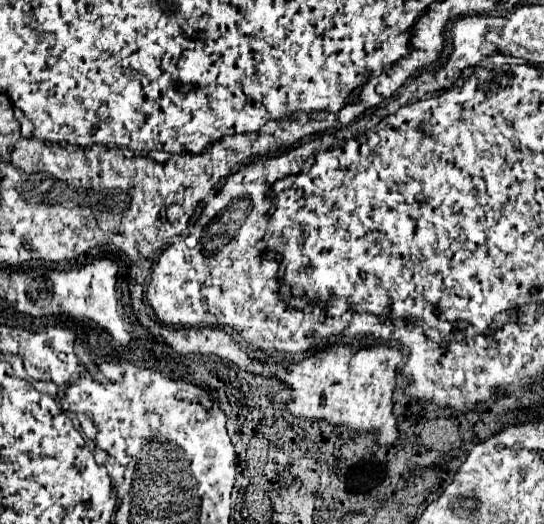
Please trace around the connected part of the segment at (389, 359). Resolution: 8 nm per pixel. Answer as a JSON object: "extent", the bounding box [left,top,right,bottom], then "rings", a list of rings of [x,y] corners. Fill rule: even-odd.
{"extent":[285,346,401,446],"rings":[[[331,346],[315,352],[289,366],[285,384],[291,390],[291,398],[285,408],[305,420],[325,420],[333,426],[369,432],[379,446],[391,446],[401,438],[391,400],[401,356],[397,348],[389,346]]]}

